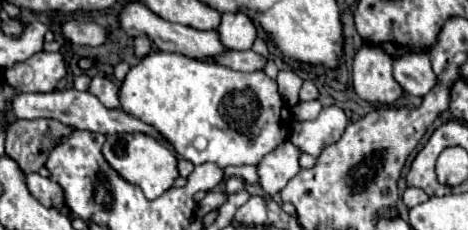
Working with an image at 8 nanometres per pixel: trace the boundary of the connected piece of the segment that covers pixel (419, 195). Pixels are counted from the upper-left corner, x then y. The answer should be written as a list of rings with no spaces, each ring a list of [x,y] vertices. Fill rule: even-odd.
[[[409,187],[409,189],[405,189],[405,193],[403,193],[403,203],[411,209],[411,207],[415,207],[415,205],[419,205],[419,203],[423,203],[423,201],[427,201],[429,199],[429,195],[423,191],[423,189],[417,189],[417,187]]]

